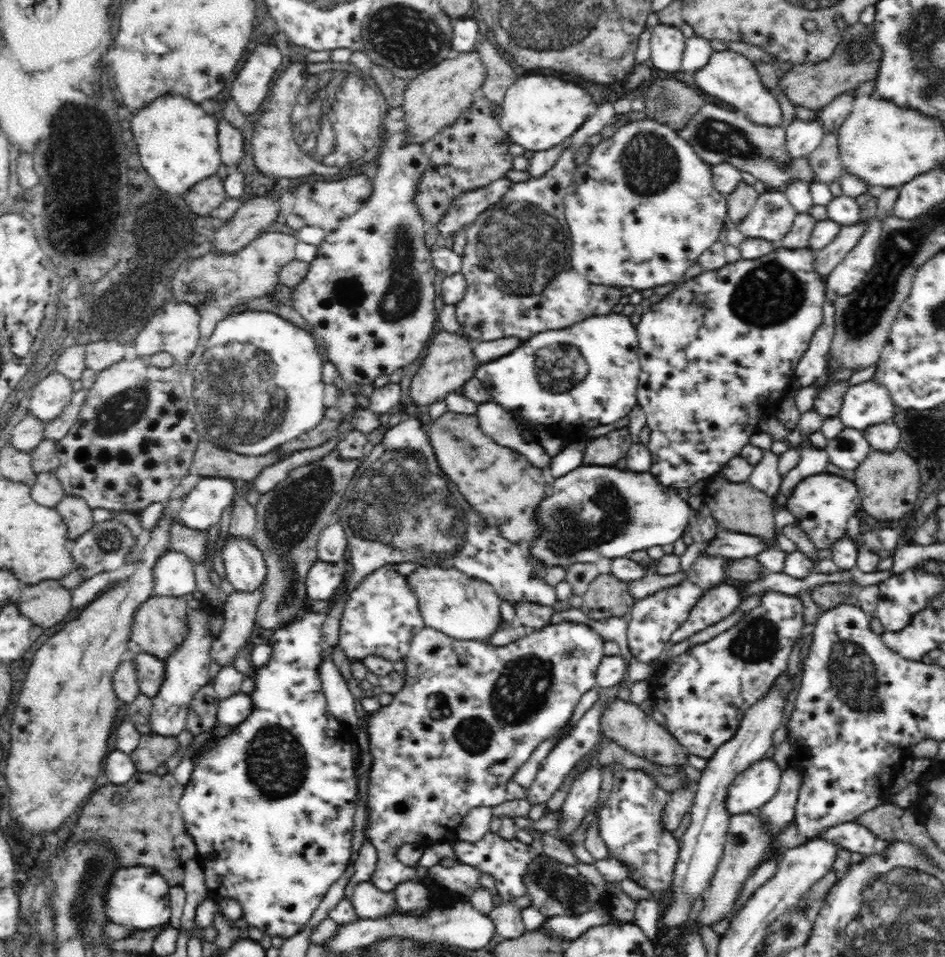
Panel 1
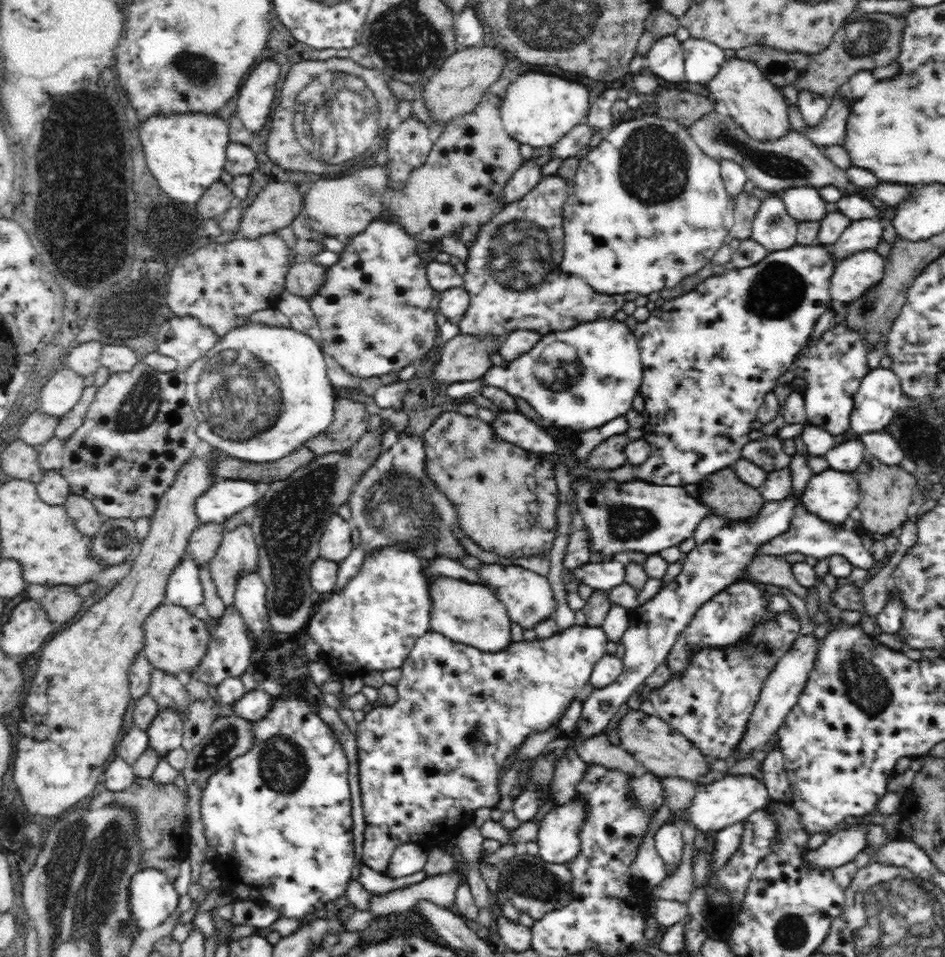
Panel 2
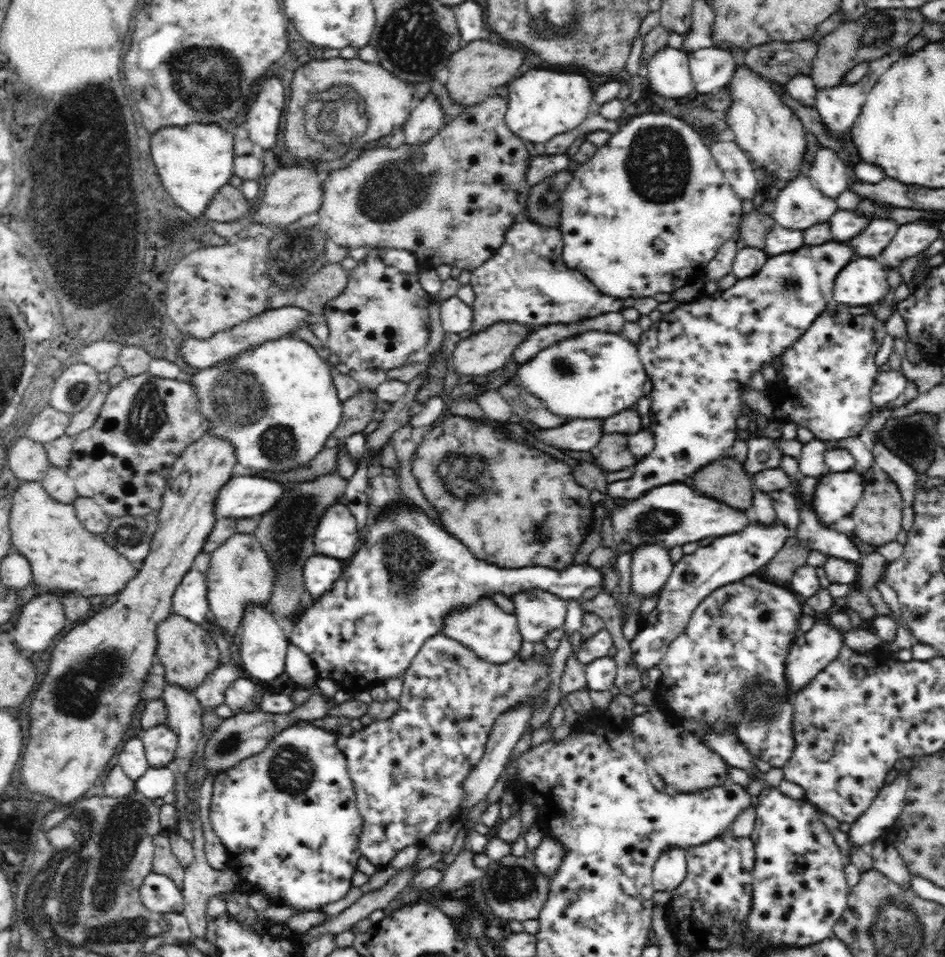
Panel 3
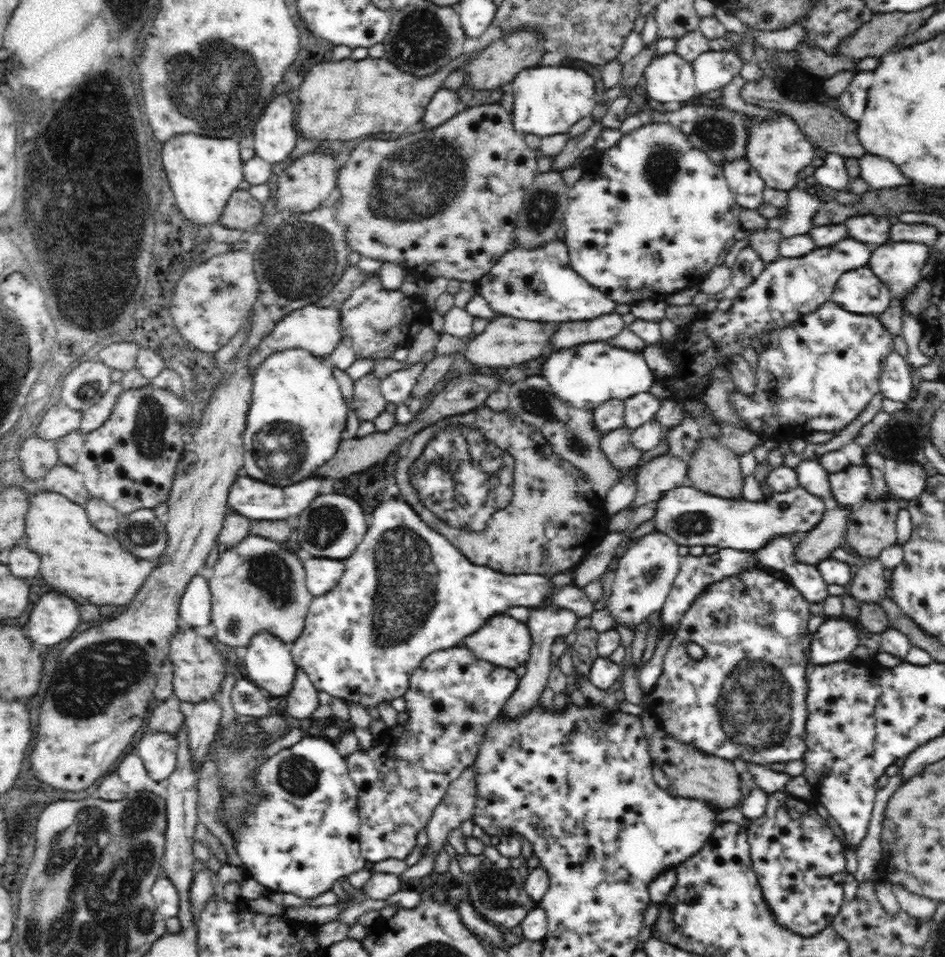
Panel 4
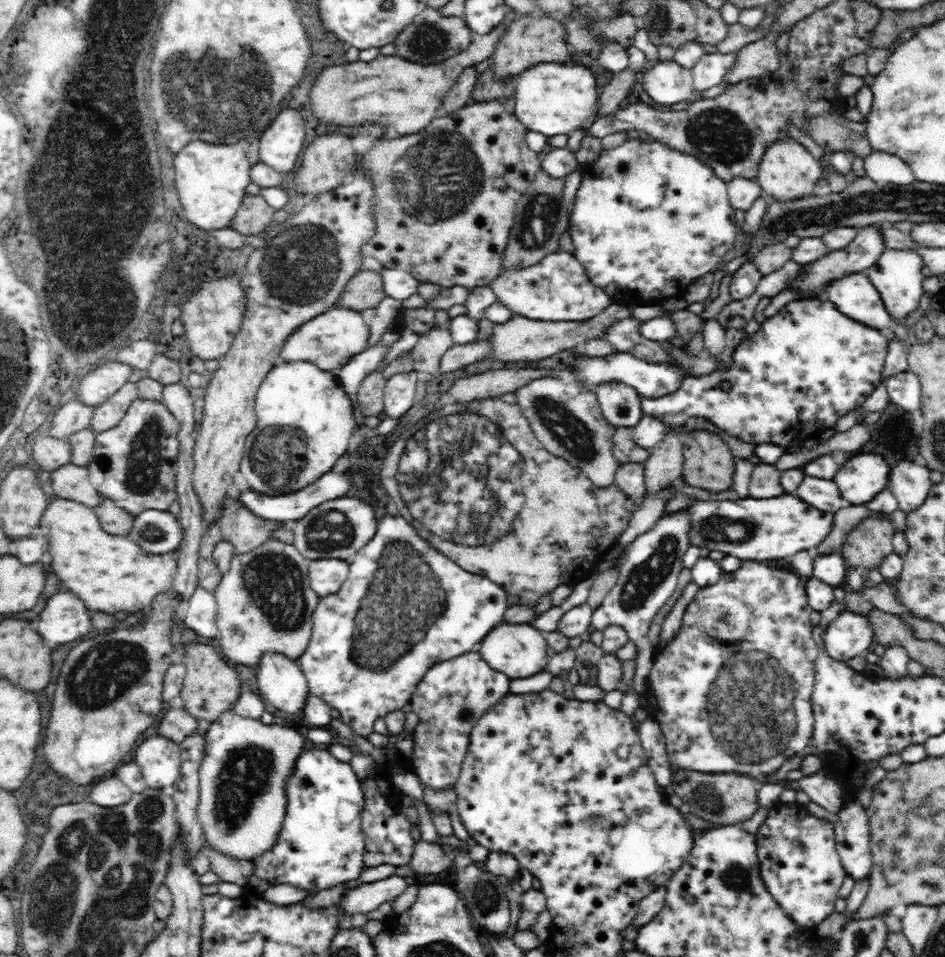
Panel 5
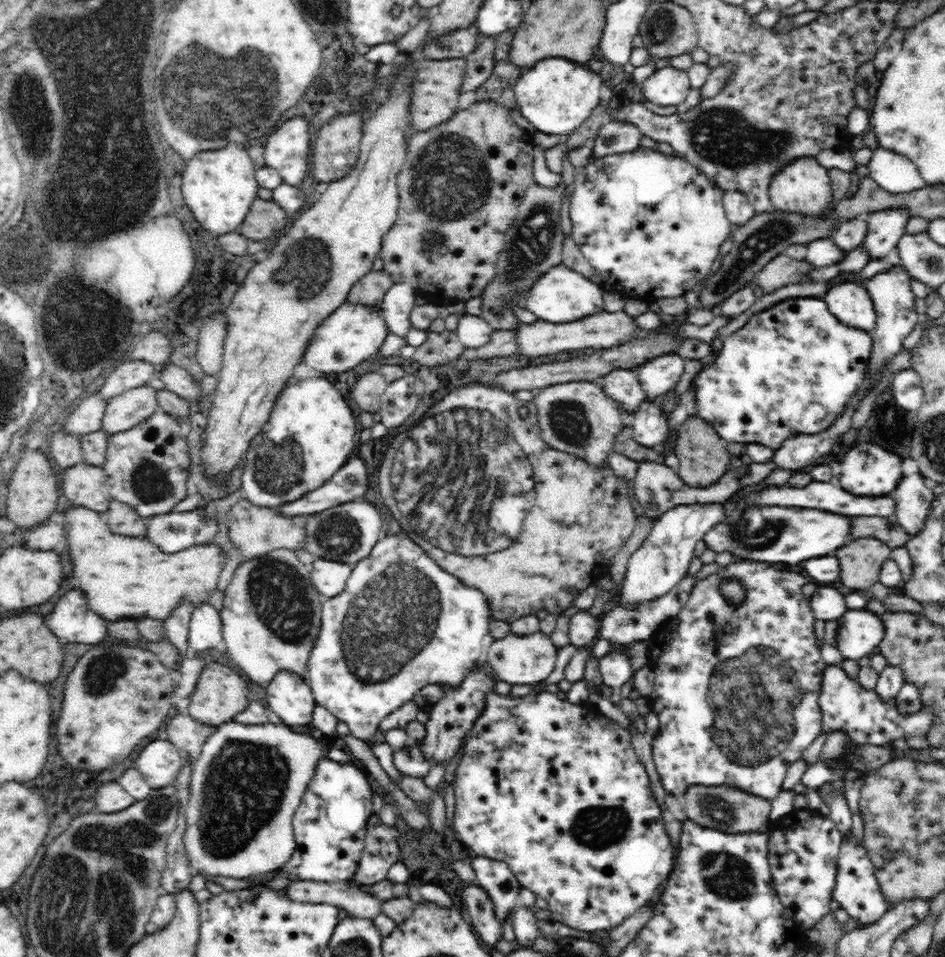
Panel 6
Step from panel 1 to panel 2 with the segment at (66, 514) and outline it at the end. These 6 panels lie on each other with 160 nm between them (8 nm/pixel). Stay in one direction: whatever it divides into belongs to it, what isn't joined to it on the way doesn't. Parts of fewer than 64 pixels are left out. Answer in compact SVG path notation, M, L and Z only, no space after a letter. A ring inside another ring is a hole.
M71 494L63 505L74 526L82 535L93 538L101 529L104 517L85 496Z

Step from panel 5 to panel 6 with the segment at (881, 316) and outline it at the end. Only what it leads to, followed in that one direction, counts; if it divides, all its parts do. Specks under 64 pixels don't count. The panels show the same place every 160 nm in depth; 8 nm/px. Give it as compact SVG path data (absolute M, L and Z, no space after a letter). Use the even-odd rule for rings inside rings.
M842 283L831 287L823 296L822 300L827 303L827 310L837 319L842 321L849 328L858 328L866 333L874 331L876 314L867 289L855 283Z

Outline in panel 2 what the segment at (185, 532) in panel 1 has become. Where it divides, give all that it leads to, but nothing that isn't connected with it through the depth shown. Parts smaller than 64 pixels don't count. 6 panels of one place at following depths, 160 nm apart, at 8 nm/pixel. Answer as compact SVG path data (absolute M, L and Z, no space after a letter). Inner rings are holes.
M203 523L191 532L187 546L187 556L196 563L208 565L208 560L220 548L223 536L226 534L223 524Z

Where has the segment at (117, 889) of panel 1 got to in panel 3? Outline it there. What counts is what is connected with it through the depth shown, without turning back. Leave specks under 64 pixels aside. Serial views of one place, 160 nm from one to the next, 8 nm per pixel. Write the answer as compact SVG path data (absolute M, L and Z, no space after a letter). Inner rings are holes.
M154 871L148 873L140 885L140 896L149 911L158 912L162 916L169 912L182 916L183 892L169 876Z

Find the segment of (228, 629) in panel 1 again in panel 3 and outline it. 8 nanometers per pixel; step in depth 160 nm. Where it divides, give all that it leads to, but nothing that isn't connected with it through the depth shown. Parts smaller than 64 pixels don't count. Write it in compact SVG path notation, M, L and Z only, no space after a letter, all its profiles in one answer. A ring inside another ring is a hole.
M218 665L206 680L194 690L193 695L198 699L202 714L206 711L215 711L225 704L225 692L238 677L243 676L243 670L236 665Z

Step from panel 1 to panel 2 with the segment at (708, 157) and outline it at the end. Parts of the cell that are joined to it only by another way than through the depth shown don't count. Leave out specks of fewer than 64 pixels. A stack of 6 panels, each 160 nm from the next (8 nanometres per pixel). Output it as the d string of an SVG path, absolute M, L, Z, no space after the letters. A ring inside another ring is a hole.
M710 112L699 118L689 131L704 154L718 161L725 158L737 162L746 171L747 177L754 186L762 190L776 192L796 186L808 185L820 188L831 184L839 188L844 194L858 194L858 196L868 198L868 200L870 197L874 197L896 210L914 189L922 187L914 184L902 186L898 183L884 182L879 182L870 188L857 186L848 178L847 169L836 166L817 144L808 140L805 134L793 130L785 137L775 141L756 141L744 134L744 131L734 123L734 119L730 115L723 116L716 112Z

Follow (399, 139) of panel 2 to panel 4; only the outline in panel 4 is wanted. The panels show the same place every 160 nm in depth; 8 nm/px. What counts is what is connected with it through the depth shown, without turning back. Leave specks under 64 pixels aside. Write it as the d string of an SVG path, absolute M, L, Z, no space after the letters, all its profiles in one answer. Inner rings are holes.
M442 87L434 93L432 100L425 108L424 128L430 130L430 128L436 128L436 126L444 124L446 120L456 116L461 109L457 91Z

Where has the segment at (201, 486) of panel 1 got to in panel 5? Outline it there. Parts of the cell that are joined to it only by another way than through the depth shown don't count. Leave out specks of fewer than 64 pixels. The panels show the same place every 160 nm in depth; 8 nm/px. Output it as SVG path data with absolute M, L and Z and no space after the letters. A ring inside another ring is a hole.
M334 470L324 473L316 482L309 484L306 488L298 489L294 494L284 494L284 496L266 496L258 492L245 492L241 494L239 500L244 502L254 515L261 519L276 520L278 523L295 522L304 518L313 508L320 506L323 502L346 497L352 484L353 474L351 472L336 472Z

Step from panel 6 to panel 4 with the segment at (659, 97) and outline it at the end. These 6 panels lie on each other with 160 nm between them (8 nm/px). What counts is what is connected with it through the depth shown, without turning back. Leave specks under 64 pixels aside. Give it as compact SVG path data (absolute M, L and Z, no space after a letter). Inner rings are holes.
M675 52L656 56L643 76L648 98L658 102L684 102L698 93L693 66Z

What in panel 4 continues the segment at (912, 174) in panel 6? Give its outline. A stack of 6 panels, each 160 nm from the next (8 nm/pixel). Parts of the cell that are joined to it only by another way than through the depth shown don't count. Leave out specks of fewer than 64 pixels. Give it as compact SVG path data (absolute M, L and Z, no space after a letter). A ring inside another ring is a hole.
M866 153L859 159L859 164L859 178L872 188L894 188L910 183L910 180L904 178L902 172L896 168L896 164L888 158Z

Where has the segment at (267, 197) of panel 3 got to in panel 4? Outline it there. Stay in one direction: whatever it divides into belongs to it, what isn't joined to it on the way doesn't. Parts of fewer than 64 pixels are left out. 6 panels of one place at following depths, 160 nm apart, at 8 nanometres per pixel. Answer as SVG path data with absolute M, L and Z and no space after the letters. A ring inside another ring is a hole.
M316 150L302 154L278 178L278 190L276 190L278 208L280 210L288 208L292 212L314 211L336 188L336 175L339 170L340 166L336 165L336 159L332 153Z

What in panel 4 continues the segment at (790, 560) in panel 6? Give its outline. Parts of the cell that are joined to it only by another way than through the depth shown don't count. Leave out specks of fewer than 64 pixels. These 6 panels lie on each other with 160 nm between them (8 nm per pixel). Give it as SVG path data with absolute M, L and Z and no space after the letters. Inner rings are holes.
M691 484L673 488L658 499L656 530L673 538L680 546L718 546L738 551L759 551L776 537L809 533L817 527L826 506L822 499L797 486L788 492L772 492L764 500L749 501L741 496L716 498L696 490Z

